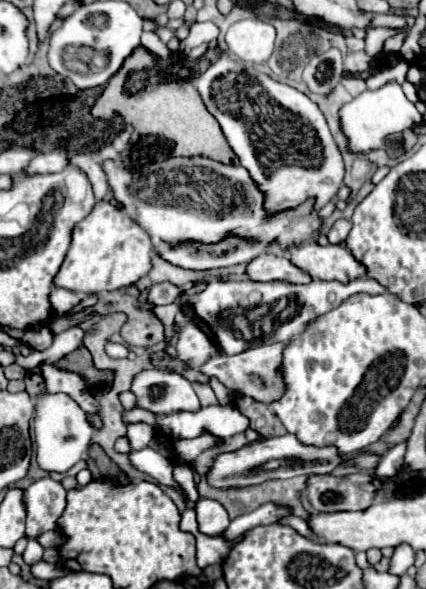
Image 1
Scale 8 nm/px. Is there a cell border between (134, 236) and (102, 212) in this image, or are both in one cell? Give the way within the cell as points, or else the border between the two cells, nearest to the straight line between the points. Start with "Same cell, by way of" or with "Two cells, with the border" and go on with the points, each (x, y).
Same cell, by way of (113, 233)

